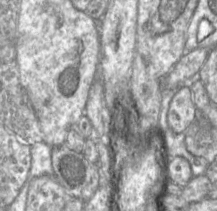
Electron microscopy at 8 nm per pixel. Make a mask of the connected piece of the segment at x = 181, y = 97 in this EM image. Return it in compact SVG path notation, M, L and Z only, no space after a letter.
M181 86L171 99L167 123L174 133L184 133L198 118L198 110L193 102L189 86Z

